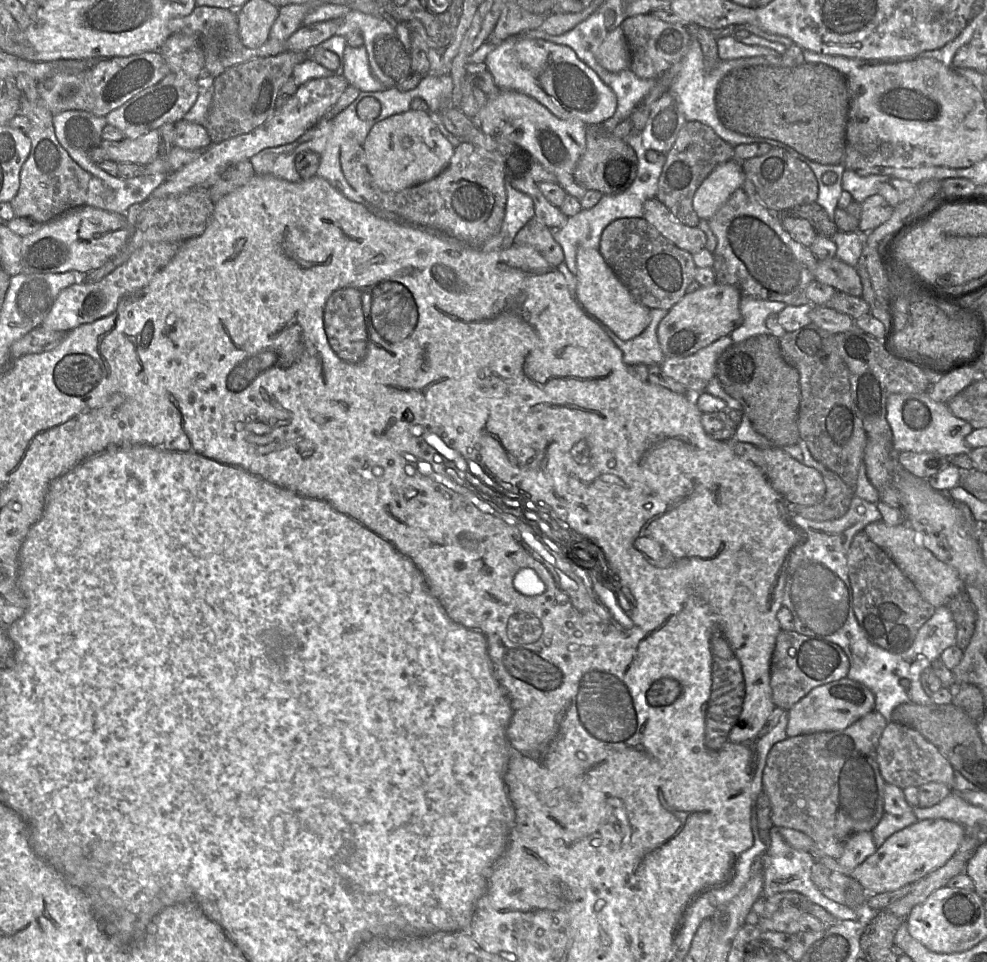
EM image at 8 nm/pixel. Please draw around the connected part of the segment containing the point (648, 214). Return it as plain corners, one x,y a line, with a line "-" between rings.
656,197
645,201
643,218
667,240
690,254
705,247
705,233
698,227
682,224

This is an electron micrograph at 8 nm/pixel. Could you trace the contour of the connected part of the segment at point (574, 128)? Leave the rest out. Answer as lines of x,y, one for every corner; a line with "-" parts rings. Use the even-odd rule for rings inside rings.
500,90
472,120
486,135
505,139
528,151
556,176
567,194
579,201
584,197
587,190
576,183
574,171
586,147
587,124
578,119
559,119
534,98
513,90

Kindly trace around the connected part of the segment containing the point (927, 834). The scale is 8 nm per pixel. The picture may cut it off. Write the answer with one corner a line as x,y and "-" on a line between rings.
925,819
895,832
852,870
841,866
836,859
826,855
819,847
809,851
818,862
834,872
841,873
861,883
867,894
889,892
912,884
943,866
957,851
966,834
961,824
945,819

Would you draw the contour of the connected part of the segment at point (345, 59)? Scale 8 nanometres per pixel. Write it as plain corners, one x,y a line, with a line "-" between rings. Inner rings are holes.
346,45
340,62
341,73
349,85
363,92
378,92
386,89
372,73
366,48
363,45
359,47

